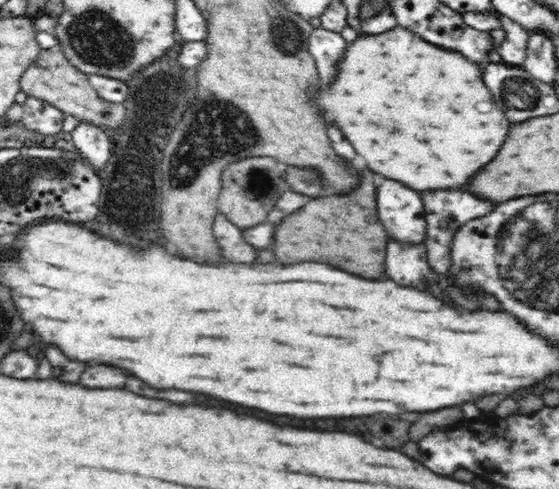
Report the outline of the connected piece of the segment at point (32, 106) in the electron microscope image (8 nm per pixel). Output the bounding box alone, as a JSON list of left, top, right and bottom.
[21,96,64,135]

